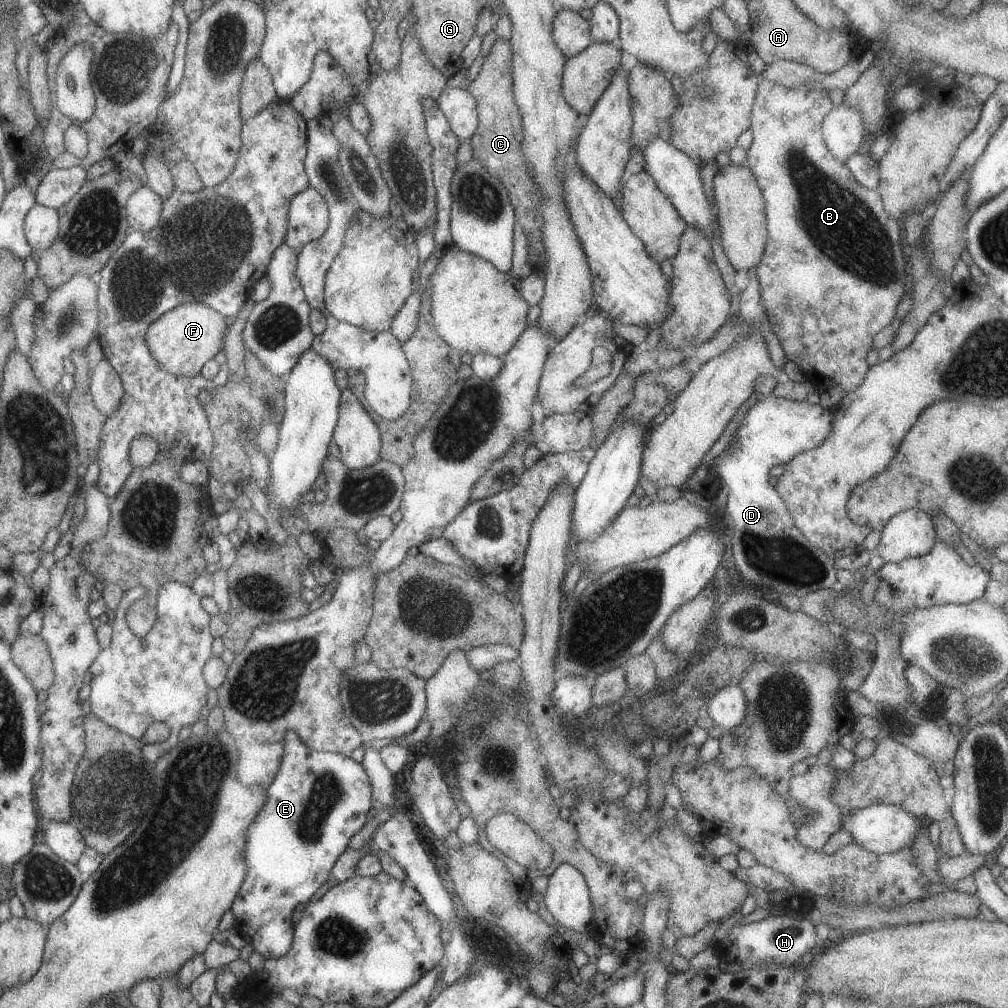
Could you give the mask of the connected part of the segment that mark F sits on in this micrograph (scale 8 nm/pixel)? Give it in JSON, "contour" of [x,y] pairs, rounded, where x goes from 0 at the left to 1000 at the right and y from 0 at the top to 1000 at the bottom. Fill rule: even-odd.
{"contour":[[[186,300],[163,310],[144,327],[144,341],[158,361],[158,365],[170,373],[193,373],[205,357],[220,347],[221,331],[226,316],[199,300]]]}

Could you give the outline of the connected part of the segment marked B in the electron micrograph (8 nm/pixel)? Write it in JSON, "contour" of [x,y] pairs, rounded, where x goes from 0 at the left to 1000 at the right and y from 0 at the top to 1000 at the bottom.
{"contour":[[[753,77],[749,97],[744,115],[744,129],[747,133],[745,145],[740,149],[740,156],[736,165],[741,165],[747,173],[753,188],[759,200],[759,228],[761,228],[761,238],[757,254],[753,262],[749,264],[749,274],[753,282],[754,303],[762,314],[767,331],[772,335],[772,339],[778,349],[781,358],[789,361],[801,375],[801,381],[805,385],[821,388],[828,383],[834,385],[836,392],[854,381],[861,362],[858,357],[860,349],[866,345],[866,335],[879,323],[884,321],[888,315],[888,306],[894,300],[894,296],[900,290],[900,253],[896,240],[896,227],[894,223],[880,212],[876,206],[874,195],[870,188],[860,188],[852,181],[848,180],[846,174],[837,162],[828,159],[824,151],[820,149],[814,131],[815,117],[824,109],[825,103],[819,89],[803,89],[801,85],[793,85],[783,89],[774,83]]]}

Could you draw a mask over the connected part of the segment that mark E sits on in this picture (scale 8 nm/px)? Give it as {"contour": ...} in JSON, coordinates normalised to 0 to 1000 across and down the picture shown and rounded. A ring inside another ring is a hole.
{"contour":[[[291,725],[283,726],[281,732],[283,746],[277,766],[264,782],[263,798],[244,821],[242,852],[245,863],[228,901],[233,924],[261,951],[279,950],[287,944],[292,920],[291,901],[305,895],[324,874],[331,855],[344,842],[346,831],[364,814],[364,806],[368,803],[368,778],[357,756],[336,747],[309,744]]]}

